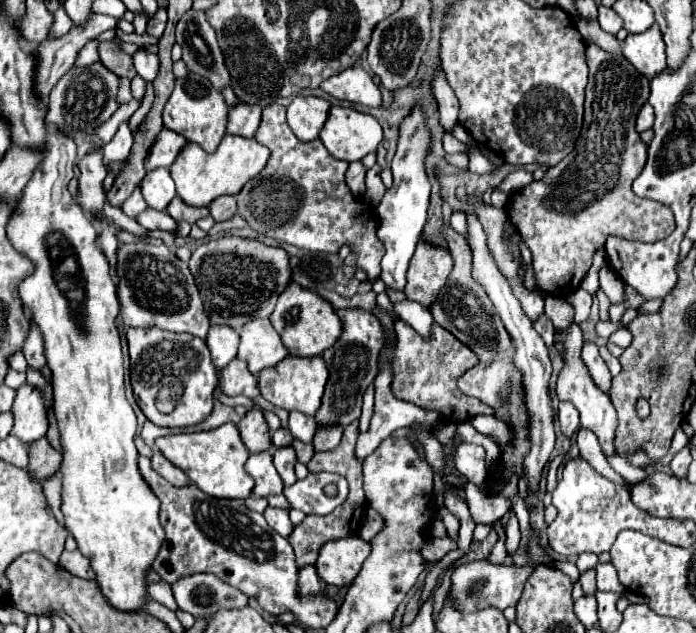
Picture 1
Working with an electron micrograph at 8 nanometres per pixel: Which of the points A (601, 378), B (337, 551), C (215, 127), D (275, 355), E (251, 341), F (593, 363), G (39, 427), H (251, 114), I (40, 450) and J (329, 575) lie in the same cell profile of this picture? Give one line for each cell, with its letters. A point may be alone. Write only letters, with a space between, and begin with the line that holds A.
A F
B J
C
D E
G
H
I

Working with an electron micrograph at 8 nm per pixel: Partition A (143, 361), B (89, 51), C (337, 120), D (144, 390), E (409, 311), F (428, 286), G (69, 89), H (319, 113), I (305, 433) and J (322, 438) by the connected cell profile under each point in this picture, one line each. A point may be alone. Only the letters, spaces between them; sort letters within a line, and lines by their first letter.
A D
B
C
E
F
G
H
I
J

